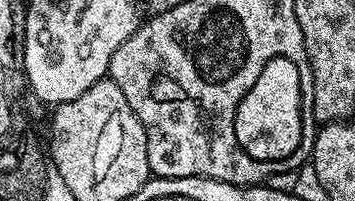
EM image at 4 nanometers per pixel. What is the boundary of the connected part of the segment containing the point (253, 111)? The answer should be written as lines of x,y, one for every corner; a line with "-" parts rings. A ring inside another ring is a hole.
274,57
265,65
257,82
246,92
238,104
234,119
237,141
247,154
254,157
278,158
290,153
301,136
300,122
303,120
299,101
301,81
297,65
284,57

